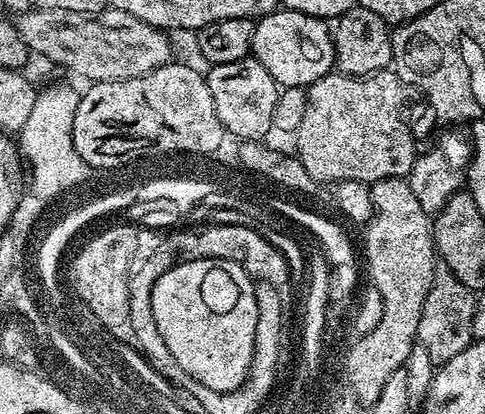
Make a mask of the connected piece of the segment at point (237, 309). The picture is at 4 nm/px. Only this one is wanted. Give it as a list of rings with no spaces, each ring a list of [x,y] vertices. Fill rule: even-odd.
[[[195,260],[174,266],[166,274],[162,274],[162,278],[158,278],[158,282],[152,288],[152,313],[154,322],[158,322],[158,334],[162,334],[162,342],[166,342],[168,351],[178,362],[178,366],[182,366],[187,376],[192,376],[198,382],[202,382],[204,388],[214,390],[218,394],[227,394],[242,386],[242,382],[248,377],[248,367],[254,354],[254,326],[258,326],[260,315],[256,305],[256,284],[241,264],[235,264],[233,260]]]

